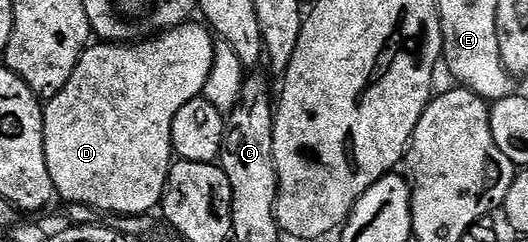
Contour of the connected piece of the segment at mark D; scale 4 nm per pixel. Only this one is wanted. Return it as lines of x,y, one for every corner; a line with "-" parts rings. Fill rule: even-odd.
188,23
186,25
178,25
176,29
169,29
160,32
158,37
152,37
146,41
140,41
138,43
95,43
92,44
88,49
83,52
81,59
77,63
77,67
73,71
73,75
69,79
69,83
65,83
65,87
61,87
61,91
56,97
50,98
43,105
43,142
45,143
45,163
49,167
49,175
53,179
55,184
56,194
61,198
64,197
64,202
73,205
88,205
93,207
100,214
107,213
106,215
147,215
152,211
151,208
158,206
163,200
163,192
167,190
167,176
171,170
173,164
173,150
171,147
171,128
173,127
173,119
177,115
177,111
181,111
181,107
185,107
185,103
189,103
193,98
200,96
205,87
205,83
209,79
209,71
213,71
213,55
215,54
215,46
217,44
216,38
213,36
210,28
206,24

